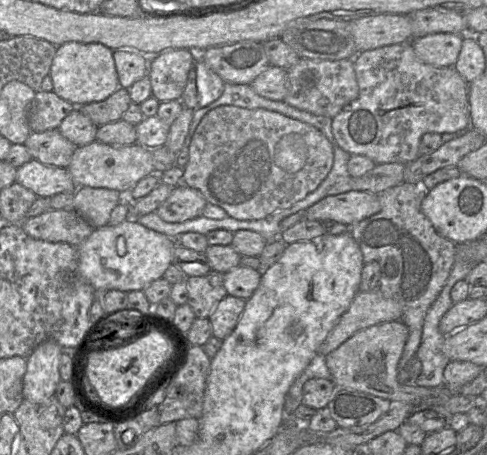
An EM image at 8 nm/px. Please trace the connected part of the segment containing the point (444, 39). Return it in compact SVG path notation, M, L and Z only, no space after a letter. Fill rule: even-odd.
M433 33L411 39L416 56L435 67L453 67L459 56L463 34Z

